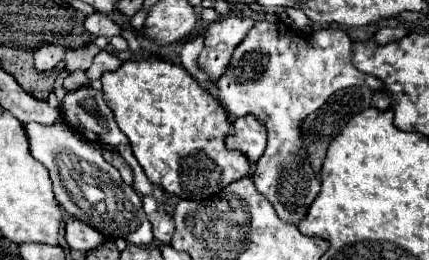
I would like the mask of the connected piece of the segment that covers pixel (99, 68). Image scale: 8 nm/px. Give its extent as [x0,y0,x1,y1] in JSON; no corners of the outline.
[87,50,121,80]

